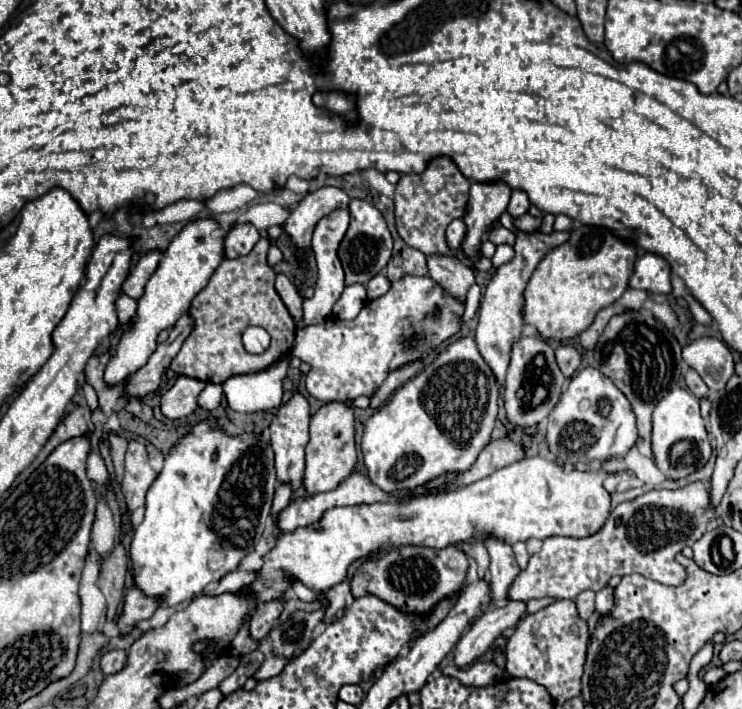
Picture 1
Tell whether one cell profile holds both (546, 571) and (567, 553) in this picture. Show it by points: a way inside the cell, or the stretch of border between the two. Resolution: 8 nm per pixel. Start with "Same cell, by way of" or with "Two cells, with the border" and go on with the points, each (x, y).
Same cell, by way of (555, 560)

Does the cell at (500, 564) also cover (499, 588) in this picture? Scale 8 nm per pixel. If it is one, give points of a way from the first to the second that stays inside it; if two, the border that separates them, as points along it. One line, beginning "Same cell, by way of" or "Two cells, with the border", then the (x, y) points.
Same cell, by way of (504, 577)

